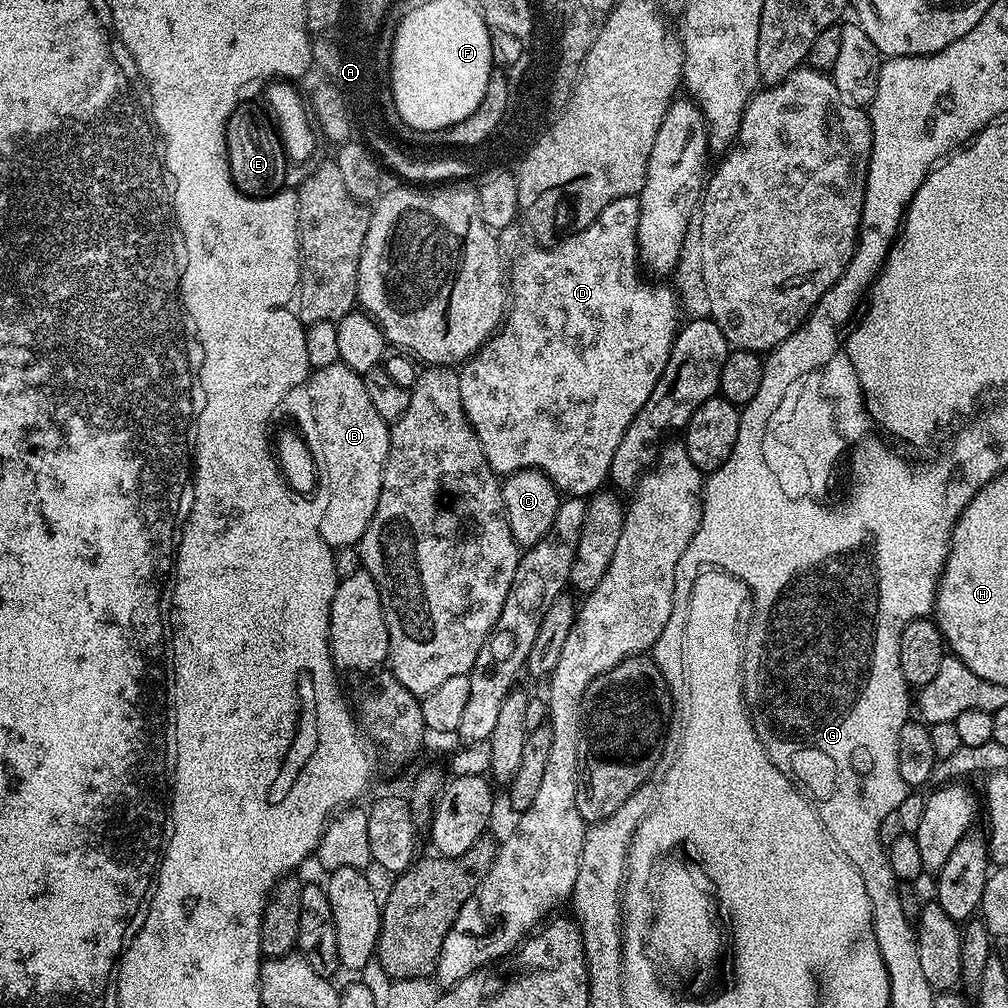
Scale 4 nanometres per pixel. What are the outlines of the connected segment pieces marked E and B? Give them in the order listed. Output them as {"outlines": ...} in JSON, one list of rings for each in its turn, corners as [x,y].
{"outlines":[[[[263,103],[237,104],[225,127],[224,141],[228,155],[228,172],[239,192],[248,196],[275,196],[285,187],[290,164],[285,157],[273,117],[266,111]]],[[[341,362],[315,369],[303,385],[303,392],[308,399],[308,417],[298,426],[298,432],[313,455],[319,491],[324,491],[316,529],[329,548],[350,548],[359,545],[378,506],[390,424],[374,410],[363,375]]]]}

